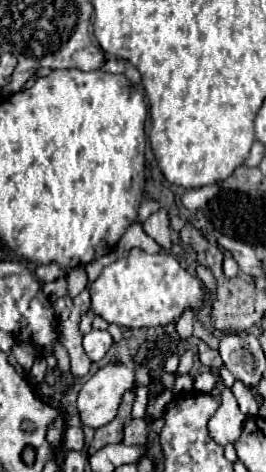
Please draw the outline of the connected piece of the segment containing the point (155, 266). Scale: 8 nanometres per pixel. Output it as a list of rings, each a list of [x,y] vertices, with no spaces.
[[[131,249],[127,257],[107,265],[99,279],[89,287],[89,291],[91,309],[99,317],[103,317],[107,323],[131,329],[165,327],[169,323],[175,323],[187,309],[197,313],[207,299],[201,281],[187,269],[183,269],[175,255],[149,255],[141,249]]]

